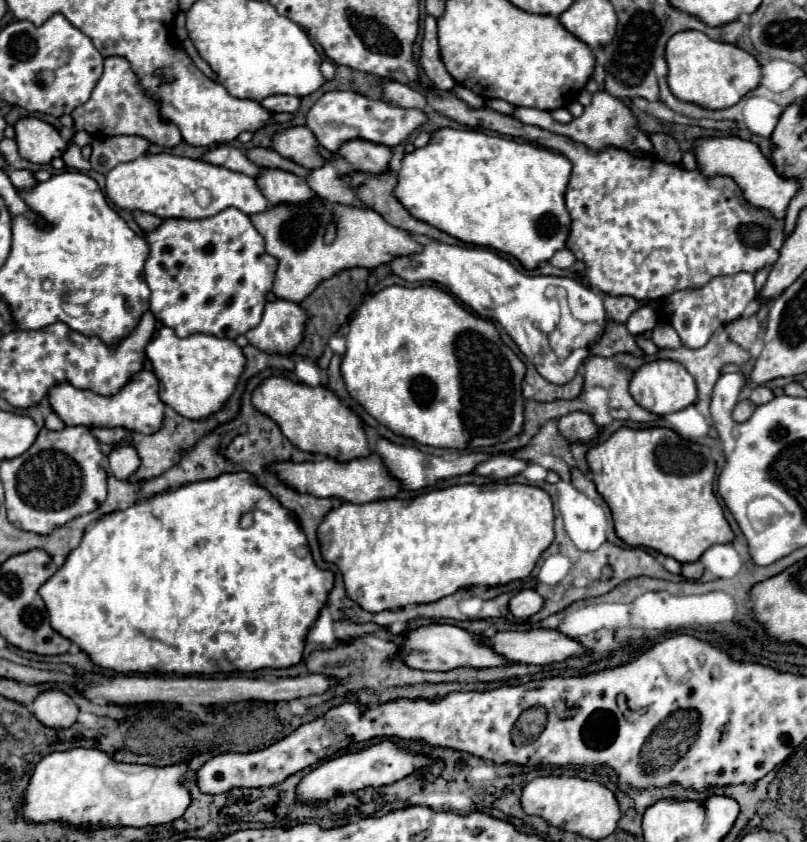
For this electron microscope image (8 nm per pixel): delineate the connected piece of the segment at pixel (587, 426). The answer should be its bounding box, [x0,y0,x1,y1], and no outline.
[557,411,603,443]

